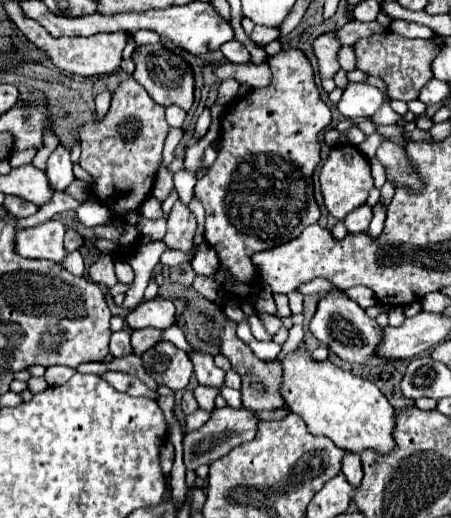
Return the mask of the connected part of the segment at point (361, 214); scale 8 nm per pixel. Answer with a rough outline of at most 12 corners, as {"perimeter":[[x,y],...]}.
{"perimeter":[[356,207],[344,219],[348,233],[368,231],[372,209]]}

